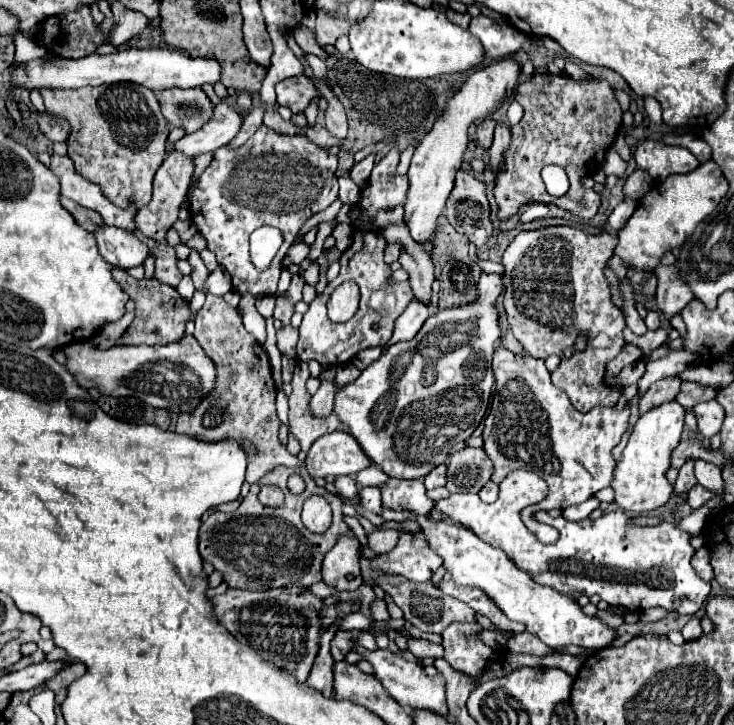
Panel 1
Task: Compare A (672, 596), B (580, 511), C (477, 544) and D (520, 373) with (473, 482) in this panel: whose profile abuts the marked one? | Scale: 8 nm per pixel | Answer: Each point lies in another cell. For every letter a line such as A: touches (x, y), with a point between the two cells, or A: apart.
A: touches (464, 491)
B: apart
C: apart
D: touches (490, 460)

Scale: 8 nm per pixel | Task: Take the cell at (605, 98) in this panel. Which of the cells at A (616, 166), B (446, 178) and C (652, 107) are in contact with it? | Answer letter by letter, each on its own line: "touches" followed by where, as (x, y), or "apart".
A: touches (605, 156)
B: touches (516, 87)
C: apart

